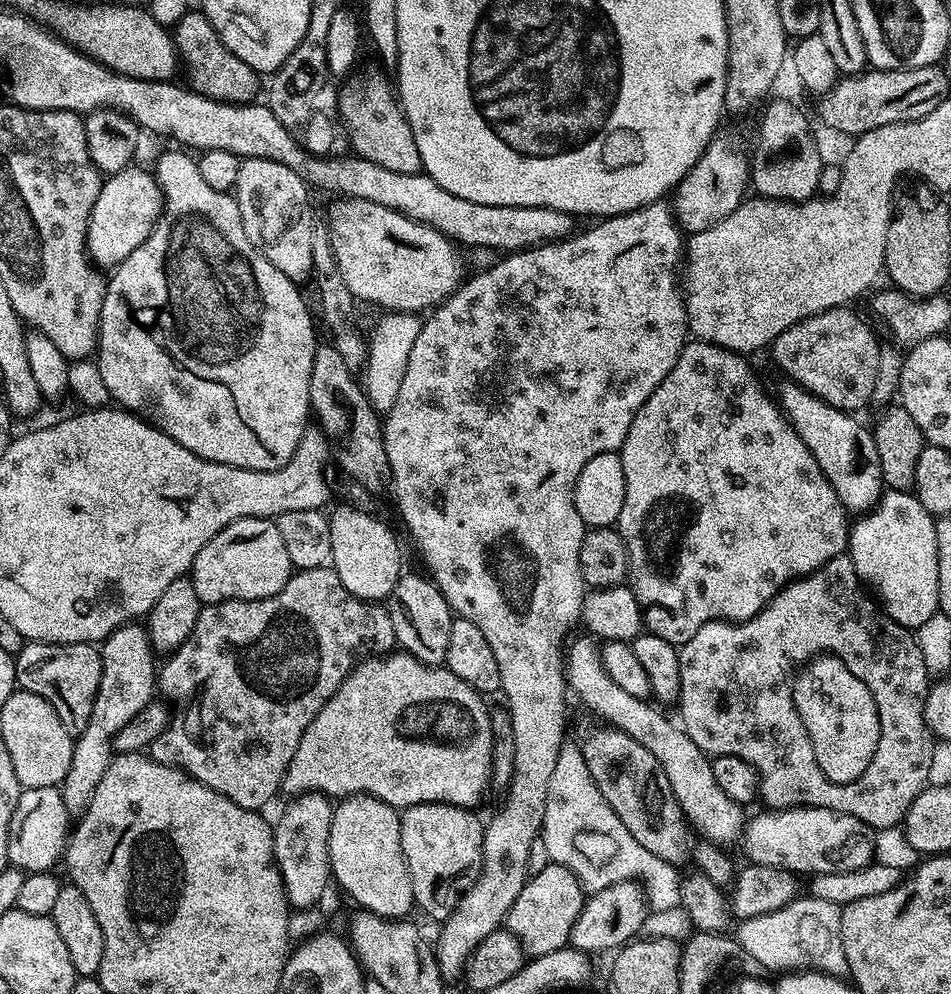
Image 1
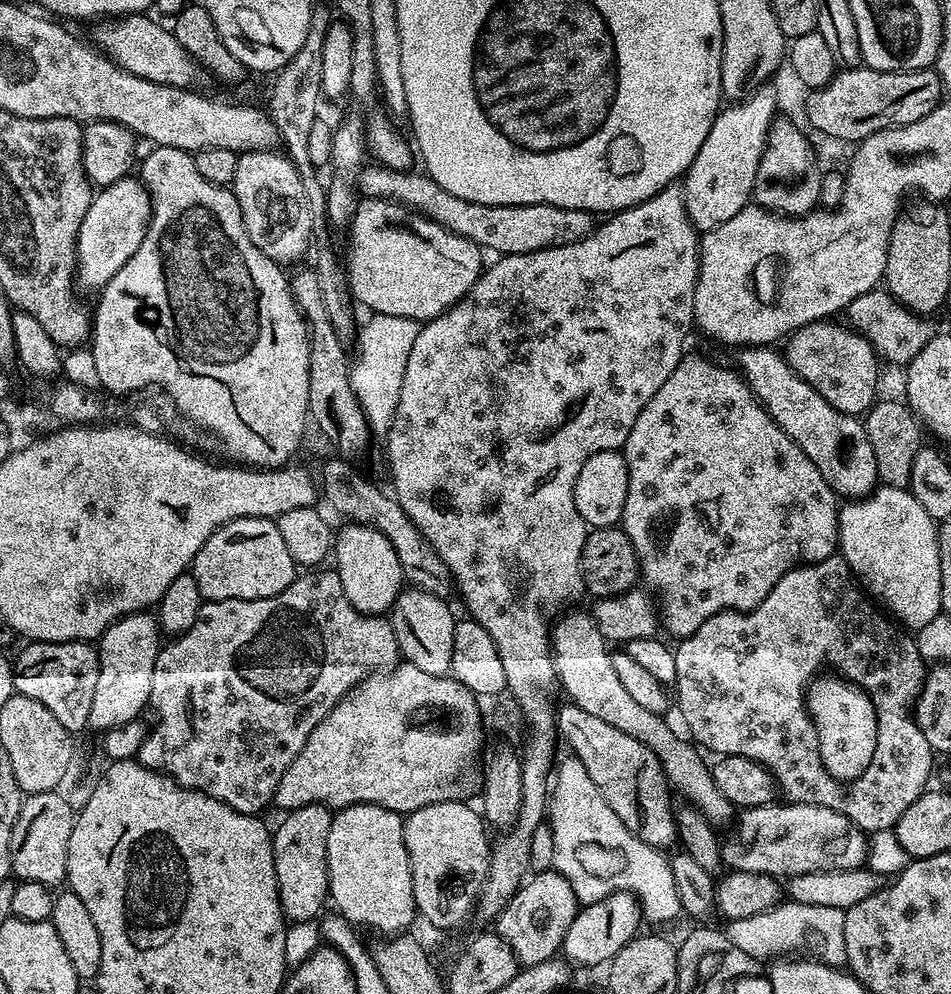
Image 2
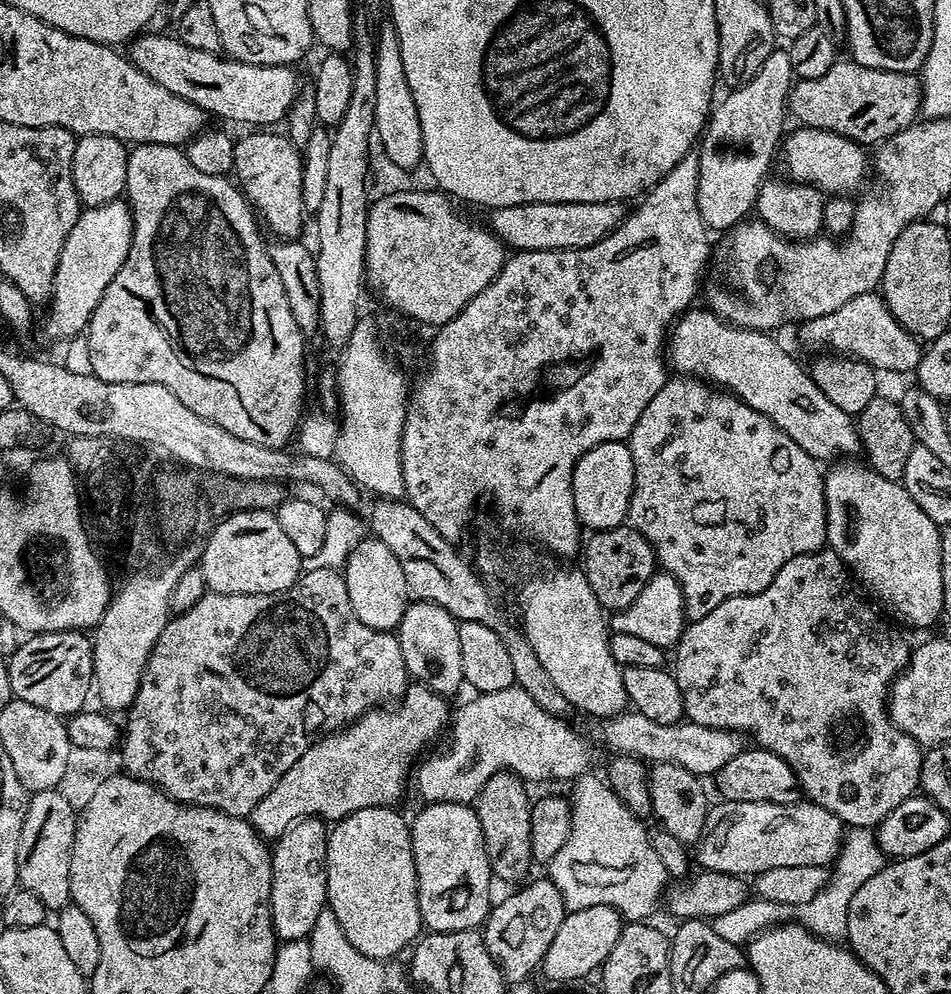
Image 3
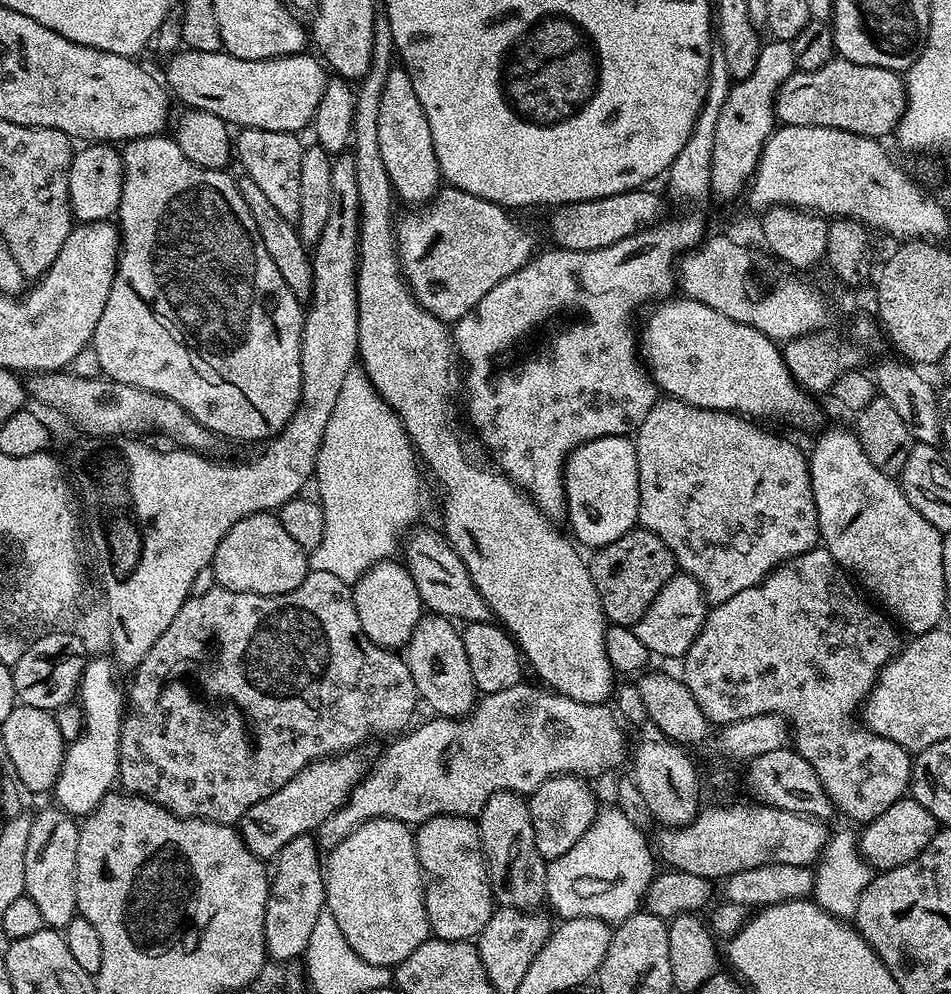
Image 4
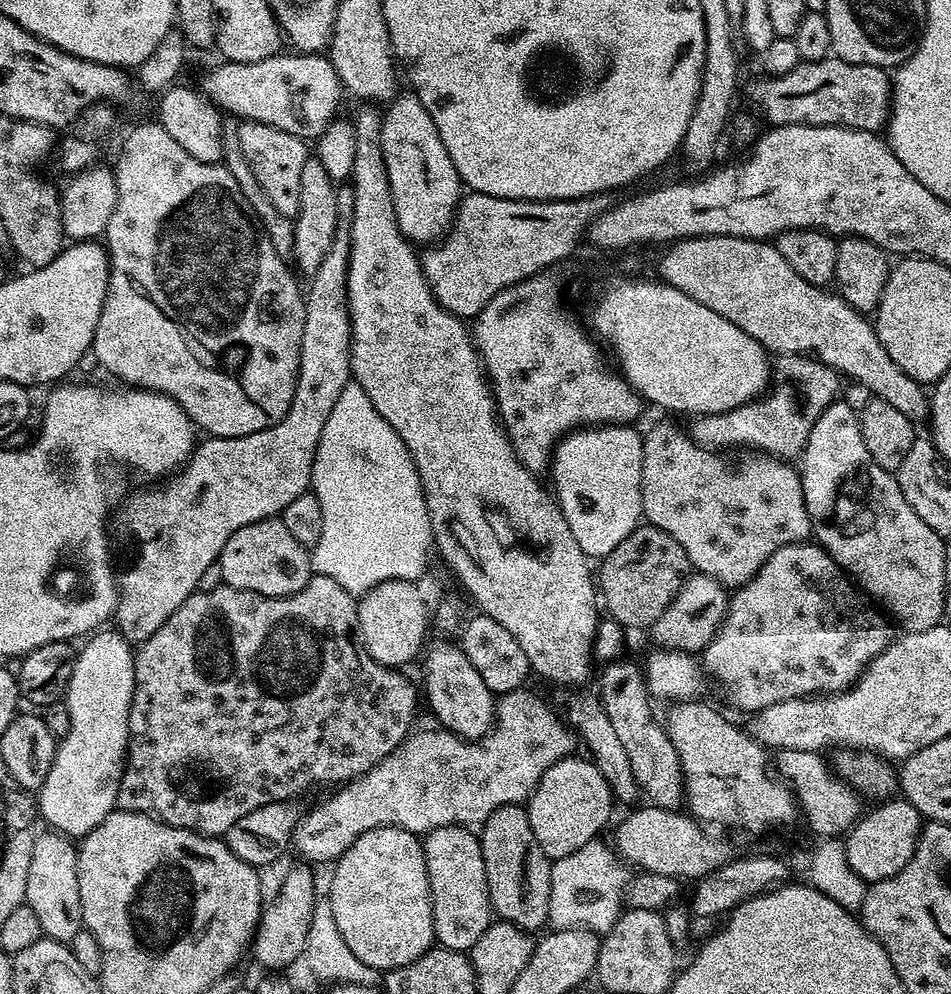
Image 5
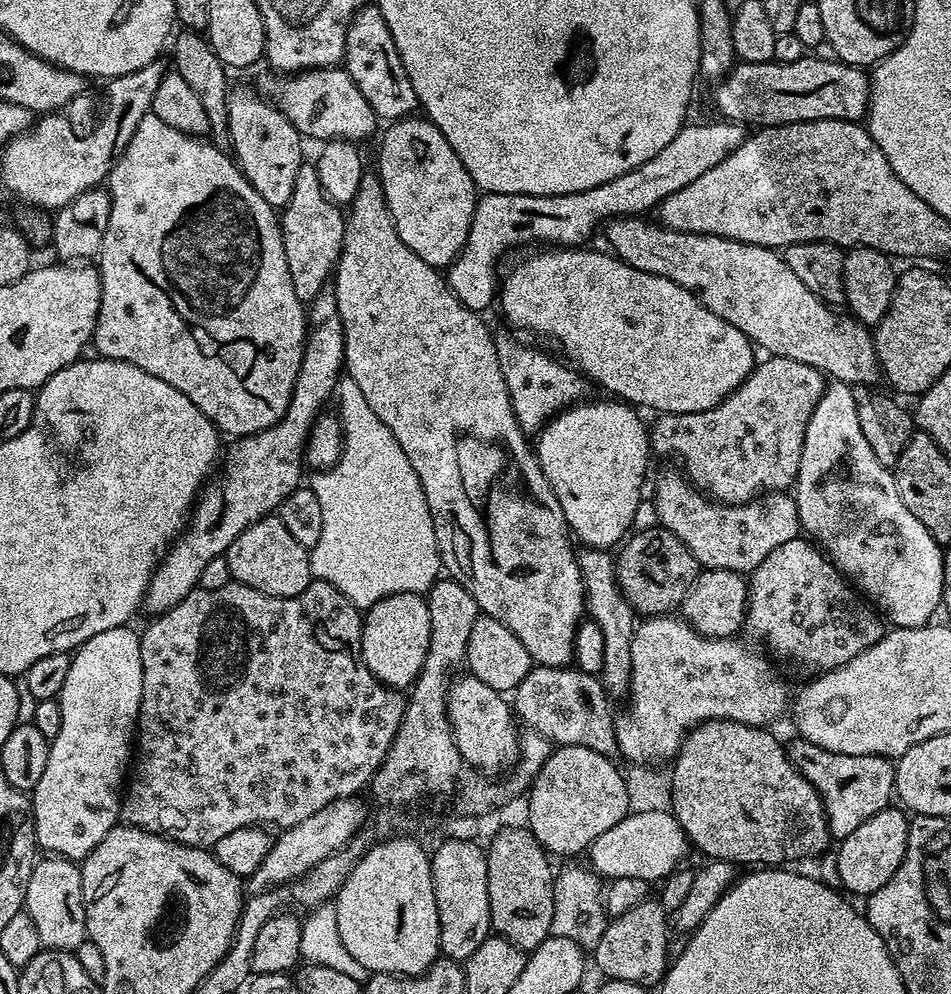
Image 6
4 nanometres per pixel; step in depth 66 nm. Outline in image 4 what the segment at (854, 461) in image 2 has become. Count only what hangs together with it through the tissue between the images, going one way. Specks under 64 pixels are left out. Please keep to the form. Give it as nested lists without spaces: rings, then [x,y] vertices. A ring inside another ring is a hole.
[[[668,298],[663,302],[657,303],[651,309],[652,313],[648,316],[648,321],[645,322],[644,328],[642,324],[642,359],[648,369],[649,376],[657,386],[657,389],[665,397],[681,400],[690,406],[698,406],[699,408],[709,408],[715,412],[734,412],[743,414],[748,418],[760,418],[756,416],[777,416],[780,420],[789,420],[798,428],[816,428],[821,427],[820,424],[820,408],[815,404],[813,397],[805,392],[803,388],[797,384],[796,380],[790,374],[790,370],[784,361],[784,353],[781,345],[777,341],[772,340],[766,334],[762,334],[762,330],[754,330],[750,326],[746,326],[742,322],[734,322],[734,318],[726,318],[726,314],[718,314],[718,310],[714,310],[710,306],[706,306],[697,300],[687,298]]]

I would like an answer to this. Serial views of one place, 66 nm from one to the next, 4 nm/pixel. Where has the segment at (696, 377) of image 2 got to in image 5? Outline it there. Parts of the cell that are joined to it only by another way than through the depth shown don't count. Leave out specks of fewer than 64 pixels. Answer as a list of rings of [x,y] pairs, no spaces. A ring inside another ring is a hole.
[[[656,424],[649,432],[643,433],[644,437],[644,457],[642,458],[642,506],[644,507],[643,519],[652,524],[658,530],[666,530],[682,550],[686,550],[688,560],[692,563],[696,572],[706,574],[714,578],[719,584],[724,585],[725,589],[735,590],[741,588],[747,580],[754,578],[758,570],[778,550],[787,544],[799,544],[807,541],[812,536],[812,523],[810,514],[806,510],[806,498],[802,494],[802,482],[800,473],[787,460],[777,460],[775,458],[759,458],[760,460],[744,460],[735,468],[732,464],[727,464],[723,460],[719,451],[711,448],[701,448],[687,431],[684,432],[676,424]]]

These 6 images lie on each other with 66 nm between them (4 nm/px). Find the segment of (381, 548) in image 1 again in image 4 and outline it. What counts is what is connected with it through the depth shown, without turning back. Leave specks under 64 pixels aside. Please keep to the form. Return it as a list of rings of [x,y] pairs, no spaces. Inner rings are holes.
[[[399,559],[379,560],[367,568],[355,581],[352,597],[358,610],[358,622],[362,622],[362,630],[370,642],[389,650],[400,650],[407,645],[420,621],[422,605],[418,586]]]

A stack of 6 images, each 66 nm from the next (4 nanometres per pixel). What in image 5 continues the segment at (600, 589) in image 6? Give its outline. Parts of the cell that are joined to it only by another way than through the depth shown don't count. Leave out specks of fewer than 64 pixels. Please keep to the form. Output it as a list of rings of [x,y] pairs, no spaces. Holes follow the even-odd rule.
[[[621,658],[603,665],[604,673],[600,676],[598,695],[600,704],[606,710],[606,718],[610,718],[622,747],[626,749],[626,758],[630,758],[630,770],[634,770],[634,778],[640,784],[640,791],[649,796],[651,803],[658,808],[679,809],[685,803],[684,775],[678,758],[678,750],[674,750],[674,742],[670,742],[667,727],[652,720],[653,697],[648,695],[648,682],[645,673],[628,658]]]

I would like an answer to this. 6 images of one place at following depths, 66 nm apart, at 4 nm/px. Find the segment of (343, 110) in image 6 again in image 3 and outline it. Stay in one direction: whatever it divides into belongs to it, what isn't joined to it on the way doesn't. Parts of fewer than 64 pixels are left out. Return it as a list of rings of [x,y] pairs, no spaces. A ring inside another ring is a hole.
[[[141,34],[131,41],[130,59],[158,86],[166,86],[170,94],[194,102],[209,117],[221,116],[236,124],[248,126],[276,126],[287,117],[298,99],[296,92],[296,68],[286,64],[247,64],[233,60],[224,54],[194,50],[175,35],[148,36]]]

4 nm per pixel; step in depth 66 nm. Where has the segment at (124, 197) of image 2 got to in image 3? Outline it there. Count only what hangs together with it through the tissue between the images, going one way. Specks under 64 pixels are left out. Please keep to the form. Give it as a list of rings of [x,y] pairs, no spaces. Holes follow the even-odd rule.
[[[123,199],[81,211],[74,230],[70,230],[62,246],[56,281],[47,305],[48,321],[44,328],[54,339],[68,340],[87,329],[98,302],[102,302],[102,294],[106,294],[106,286],[110,286],[114,274],[118,274],[126,262],[131,245],[132,209]]]

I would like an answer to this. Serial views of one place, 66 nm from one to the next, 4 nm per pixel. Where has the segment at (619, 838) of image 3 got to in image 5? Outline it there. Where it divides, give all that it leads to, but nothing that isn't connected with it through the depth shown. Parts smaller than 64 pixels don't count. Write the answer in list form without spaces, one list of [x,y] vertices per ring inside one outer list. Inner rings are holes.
[[[603,839],[591,840],[574,854],[561,860],[552,861],[552,877],[550,878],[550,914],[547,927],[561,932],[585,928],[597,934],[609,932],[614,922],[620,917],[624,904],[624,892],[628,889],[630,868],[624,860],[616,855],[616,849],[611,843],[603,844]]]

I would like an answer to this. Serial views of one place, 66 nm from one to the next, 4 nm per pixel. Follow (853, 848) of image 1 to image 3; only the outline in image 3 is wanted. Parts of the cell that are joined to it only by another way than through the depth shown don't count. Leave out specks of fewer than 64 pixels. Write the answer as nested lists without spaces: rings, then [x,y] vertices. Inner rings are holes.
[[[724,800],[708,810],[694,860],[705,872],[750,878],[774,868],[824,866],[835,863],[846,835],[845,825],[824,807],[806,800],[794,804]]]

